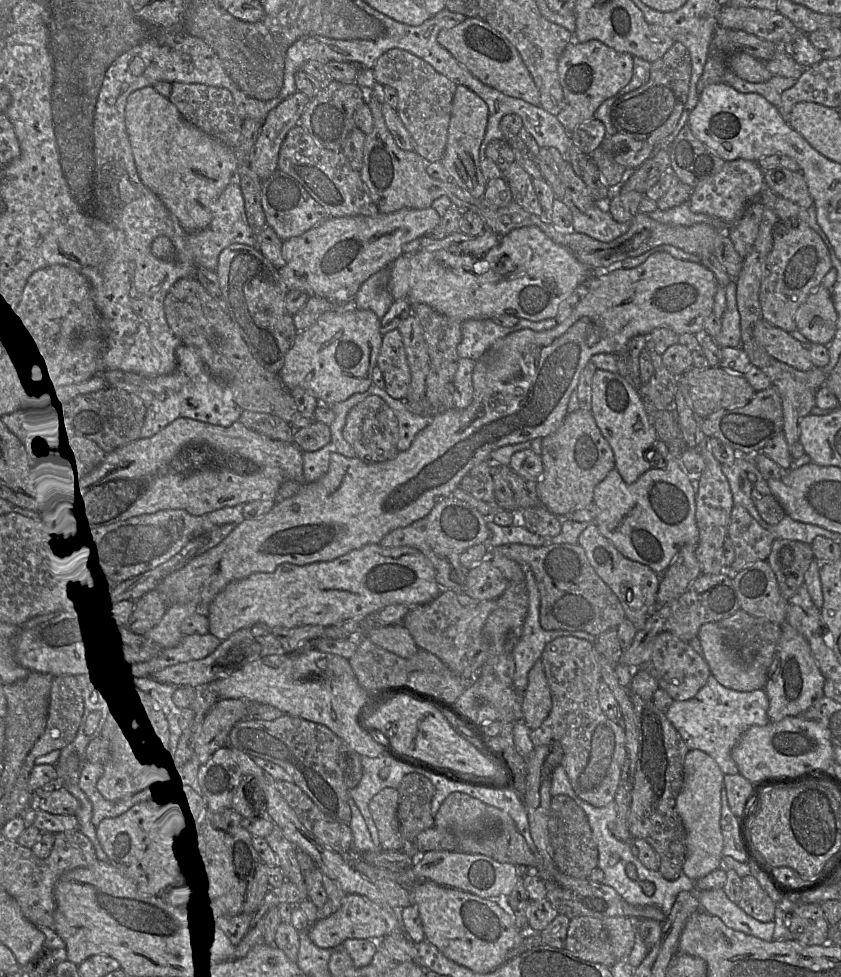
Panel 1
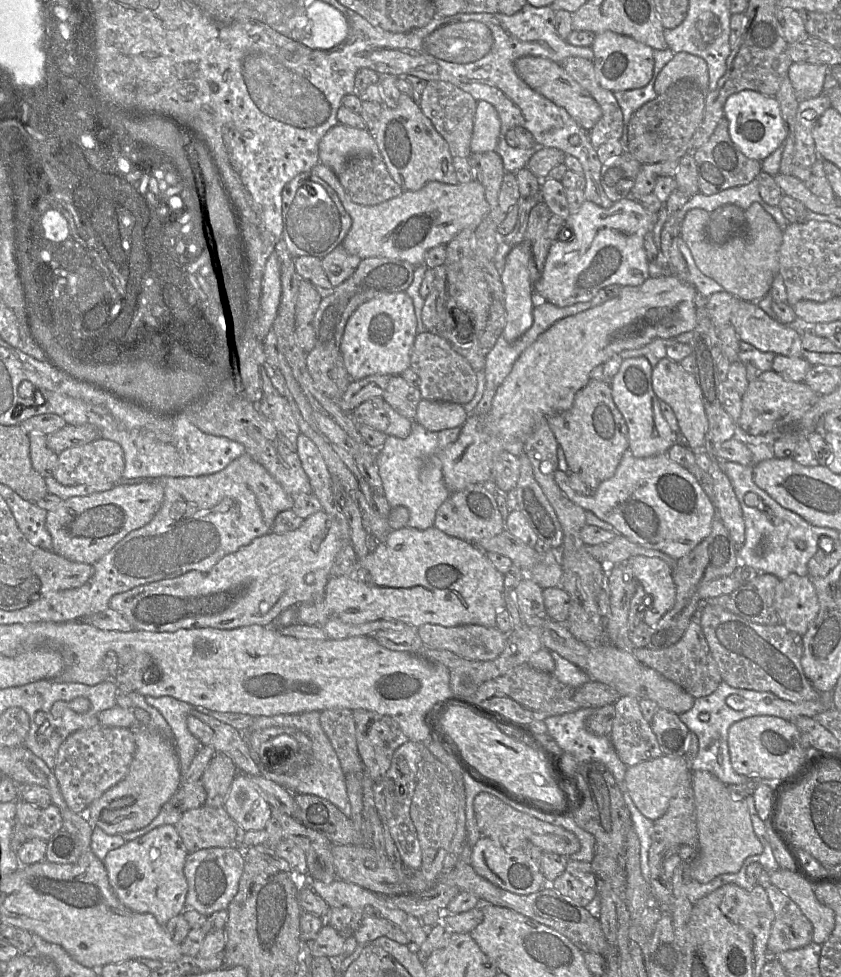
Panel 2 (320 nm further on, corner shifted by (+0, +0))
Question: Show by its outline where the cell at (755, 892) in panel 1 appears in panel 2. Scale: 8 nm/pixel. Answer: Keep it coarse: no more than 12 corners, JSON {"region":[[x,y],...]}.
{"region":[[772,884],[770,959],[813,942],[812,924]]}

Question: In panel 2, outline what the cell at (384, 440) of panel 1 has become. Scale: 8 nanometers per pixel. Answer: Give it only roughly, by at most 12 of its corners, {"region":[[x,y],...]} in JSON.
{"region":[[393,375],[382,398],[415,421],[422,399],[417,386]]}

